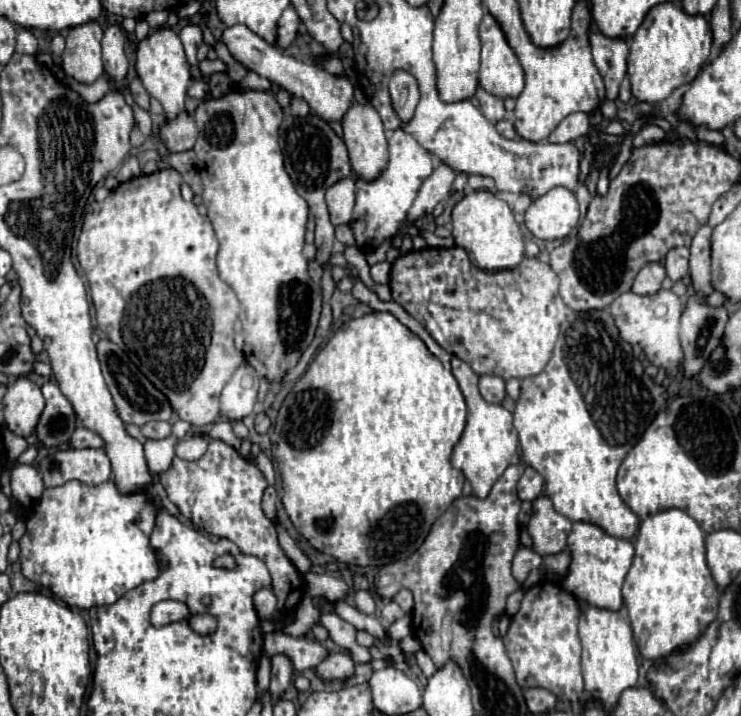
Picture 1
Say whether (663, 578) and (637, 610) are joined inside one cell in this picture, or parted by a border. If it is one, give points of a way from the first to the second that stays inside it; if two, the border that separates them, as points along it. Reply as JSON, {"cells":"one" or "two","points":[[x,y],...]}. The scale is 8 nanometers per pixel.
{"cells":"one","points":[[643,589]]}

